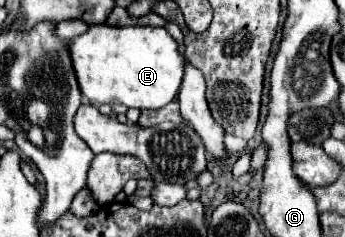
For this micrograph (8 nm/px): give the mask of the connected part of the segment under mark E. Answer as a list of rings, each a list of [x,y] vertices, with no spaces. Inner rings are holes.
[[[91,24],[87,32],[75,36],[67,44],[73,70],[81,88],[81,94],[91,104],[125,104],[129,108],[149,108],[159,110],[169,104],[179,92],[179,84],[183,78],[183,60],[177,52],[177,42],[169,36],[165,28],[153,26],[109,26],[109,24]]]

